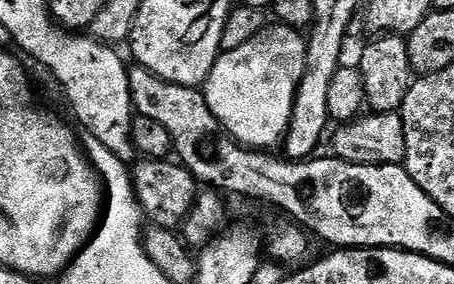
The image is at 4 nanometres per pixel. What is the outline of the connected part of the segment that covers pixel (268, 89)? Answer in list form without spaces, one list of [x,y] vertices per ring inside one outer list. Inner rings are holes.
[[[283,22],[269,23],[250,42],[238,46],[238,50],[221,51],[216,57],[216,65],[210,70],[202,85],[206,102],[214,110],[214,118],[228,131],[237,144],[253,150],[272,150],[283,141],[288,133],[288,123],[292,117],[292,107],[296,101],[296,91],[304,73],[304,59],[308,53],[308,41],[293,25]]]

